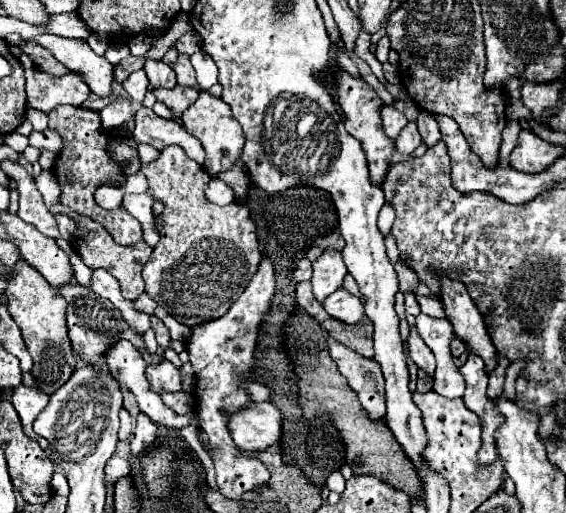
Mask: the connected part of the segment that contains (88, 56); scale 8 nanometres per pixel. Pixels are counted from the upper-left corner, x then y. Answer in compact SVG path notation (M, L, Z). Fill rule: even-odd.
M41 34L33 40L47 48L71 72L81 74L97 96L109 96L107 84L113 80L113 66L103 56L97 56L87 40L69 40L53 34Z

